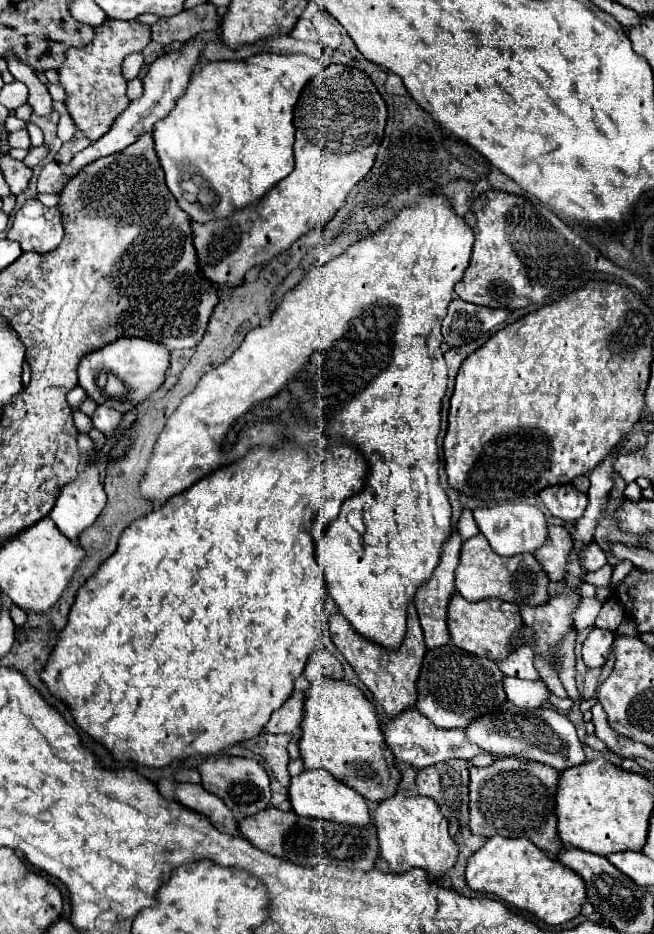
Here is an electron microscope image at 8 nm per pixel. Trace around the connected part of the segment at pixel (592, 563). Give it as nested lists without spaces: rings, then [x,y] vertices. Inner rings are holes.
[[[591,544],[589,548],[585,548],[581,556],[585,556],[585,568],[589,568],[591,572],[605,566],[605,550],[599,544]]]

